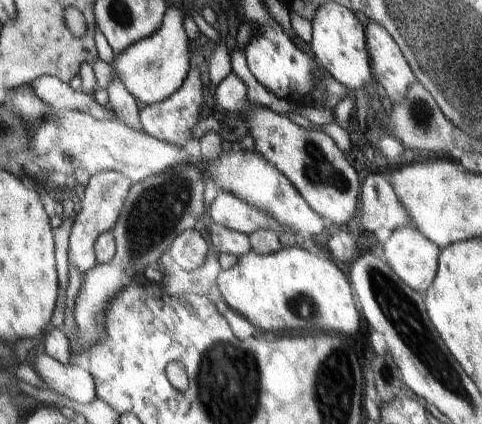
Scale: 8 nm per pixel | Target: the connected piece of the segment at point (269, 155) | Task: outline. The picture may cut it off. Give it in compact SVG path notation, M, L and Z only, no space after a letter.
M233 71L217 86L216 97L225 111L233 113L233 116L246 123L247 133L250 132L254 140L255 151L277 171L281 171L281 175L285 175L285 179L299 191L309 207L317 215L321 215L333 230L346 228L346 224L357 213L359 175L333 139L322 129L303 129L287 115L251 105L247 101L247 86Z

